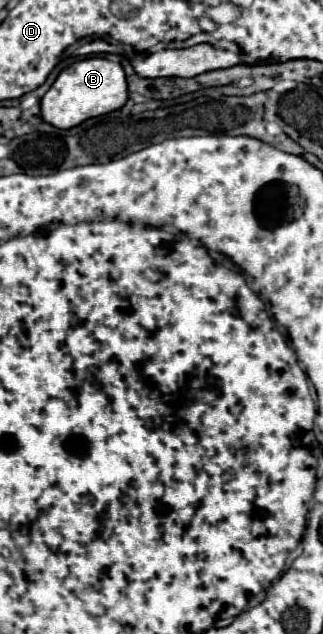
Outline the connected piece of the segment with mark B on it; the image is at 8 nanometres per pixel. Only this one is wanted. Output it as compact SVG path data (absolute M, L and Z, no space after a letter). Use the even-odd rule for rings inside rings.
M90 57L66 67L42 97L42 119L58 129L72 129L90 117L108 115L128 101L128 87L120 63Z

